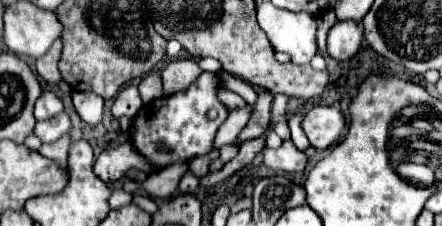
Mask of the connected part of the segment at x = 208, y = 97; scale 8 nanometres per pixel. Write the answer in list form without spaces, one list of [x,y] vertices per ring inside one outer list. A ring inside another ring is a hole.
[[[203,72],[187,90],[183,92],[175,92],[171,96],[165,96],[151,102],[149,106],[143,106],[135,120],[131,122],[129,128],[129,138],[131,144],[135,146],[135,150],[145,156],[145,160],[155,168],[161,170],[165,166],[171,166],[175,162],[187,162],[199,156],[205,156],[213,150],[213,138],[217,134],[217,128],[223,124],[223,120],[227,118],[229,110],[217,100],[215,96],[215,88],[219,86],[219,78],[213,72]],[[215,108],[219,110],[219,118],[215,118],[215,122],[207,120],[207,110]],[[163,142],[169,146],[171,152],[161,154],[157,150],[157,144]]]

